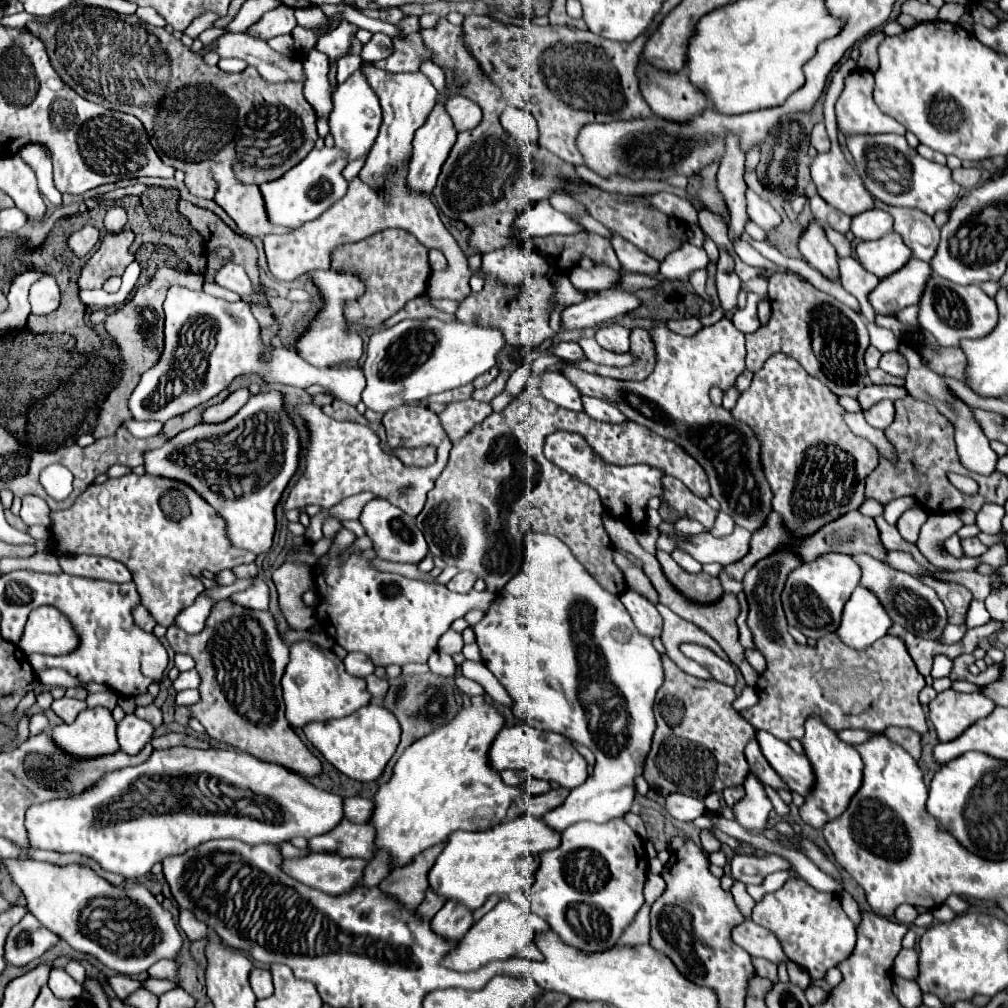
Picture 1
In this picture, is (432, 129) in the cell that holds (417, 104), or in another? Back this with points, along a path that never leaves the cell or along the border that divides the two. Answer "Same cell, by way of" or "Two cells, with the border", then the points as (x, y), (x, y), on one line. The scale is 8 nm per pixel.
Two cells, with the border (407, 164), (412, 156), (412, 141), (415, 137), (415, 132), (427, 122), (427, 118), (431, 115), (432, 109), (435, 107), (440, 95)

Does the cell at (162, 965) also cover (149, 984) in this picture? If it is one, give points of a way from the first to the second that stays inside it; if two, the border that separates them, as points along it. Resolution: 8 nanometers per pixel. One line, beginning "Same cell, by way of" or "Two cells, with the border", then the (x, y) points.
Two cells, with the border (149, 978), (157, 980), (170, 980), (171, 982), (175, 982), (175, 984), (180, 985)

